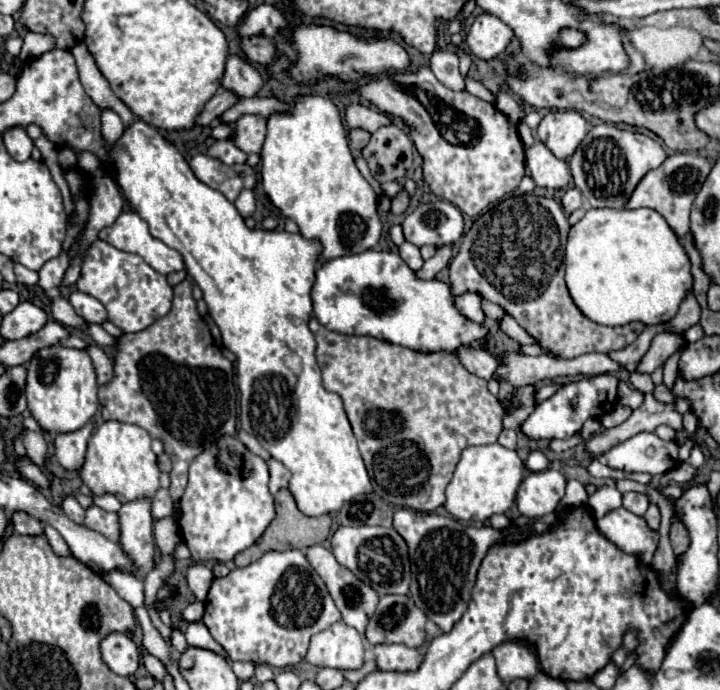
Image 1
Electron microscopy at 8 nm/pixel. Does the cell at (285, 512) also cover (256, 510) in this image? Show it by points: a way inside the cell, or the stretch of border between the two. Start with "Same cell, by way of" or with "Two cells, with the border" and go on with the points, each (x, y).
Two cells, with the border (232, 563), (233, 559), (240, 552), (251, 548), (264, 535), (266, 528), (274, 520), (274, 496)

